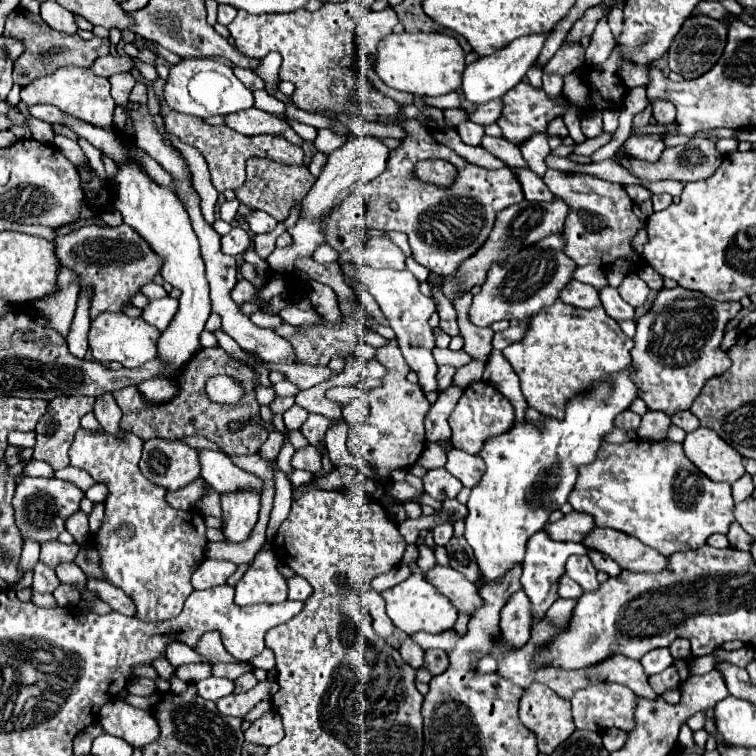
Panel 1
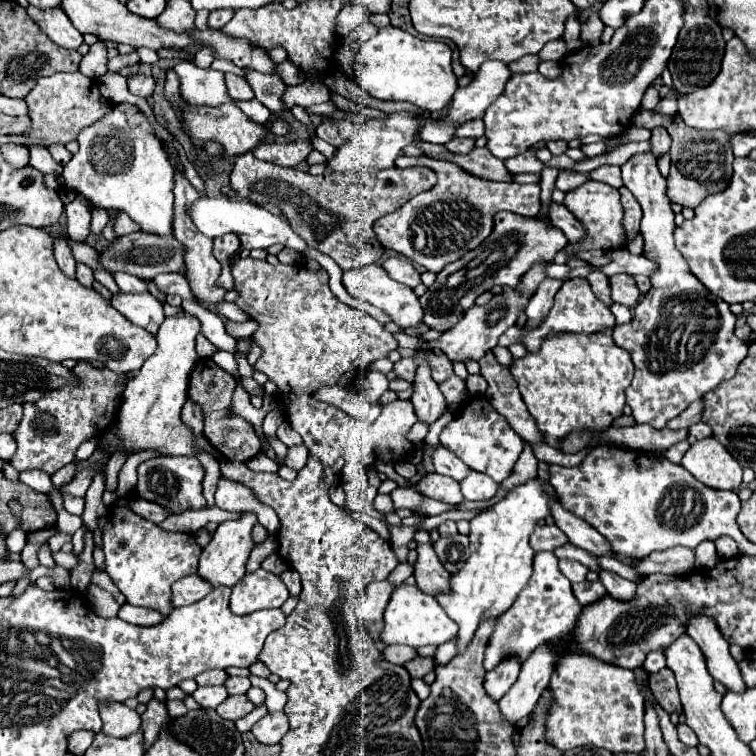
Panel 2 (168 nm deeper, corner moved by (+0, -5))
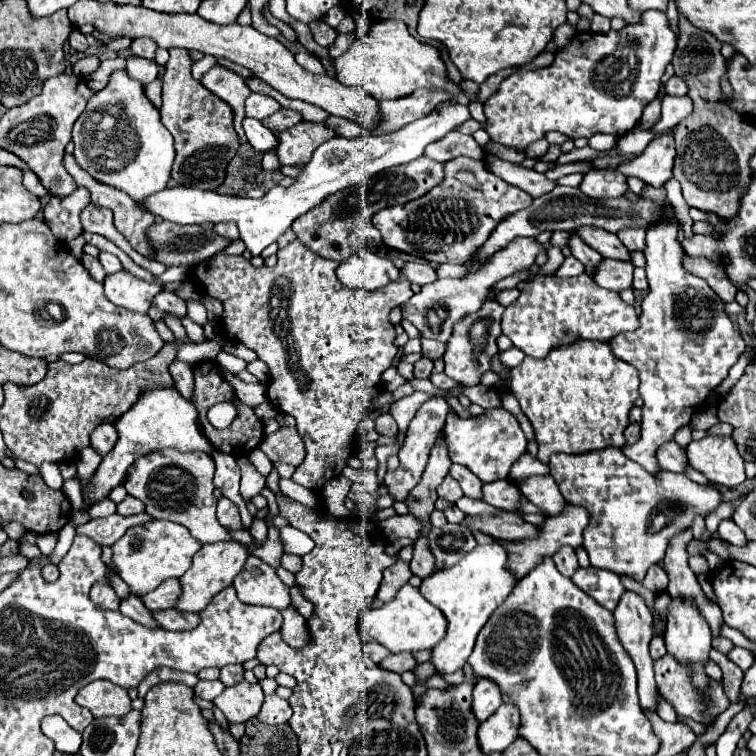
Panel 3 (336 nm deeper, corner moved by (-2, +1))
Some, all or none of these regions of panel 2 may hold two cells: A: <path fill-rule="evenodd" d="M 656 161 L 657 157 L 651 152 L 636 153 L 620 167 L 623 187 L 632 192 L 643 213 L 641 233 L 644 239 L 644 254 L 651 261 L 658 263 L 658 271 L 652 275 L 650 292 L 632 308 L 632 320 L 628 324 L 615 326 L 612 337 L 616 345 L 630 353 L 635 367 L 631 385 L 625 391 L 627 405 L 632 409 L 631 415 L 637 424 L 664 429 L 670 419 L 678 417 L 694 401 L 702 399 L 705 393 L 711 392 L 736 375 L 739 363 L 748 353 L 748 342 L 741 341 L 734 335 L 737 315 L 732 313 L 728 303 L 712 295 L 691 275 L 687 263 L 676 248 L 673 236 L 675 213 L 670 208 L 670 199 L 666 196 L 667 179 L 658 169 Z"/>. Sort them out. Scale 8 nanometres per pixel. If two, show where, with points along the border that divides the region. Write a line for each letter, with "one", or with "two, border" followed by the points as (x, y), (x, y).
A: one

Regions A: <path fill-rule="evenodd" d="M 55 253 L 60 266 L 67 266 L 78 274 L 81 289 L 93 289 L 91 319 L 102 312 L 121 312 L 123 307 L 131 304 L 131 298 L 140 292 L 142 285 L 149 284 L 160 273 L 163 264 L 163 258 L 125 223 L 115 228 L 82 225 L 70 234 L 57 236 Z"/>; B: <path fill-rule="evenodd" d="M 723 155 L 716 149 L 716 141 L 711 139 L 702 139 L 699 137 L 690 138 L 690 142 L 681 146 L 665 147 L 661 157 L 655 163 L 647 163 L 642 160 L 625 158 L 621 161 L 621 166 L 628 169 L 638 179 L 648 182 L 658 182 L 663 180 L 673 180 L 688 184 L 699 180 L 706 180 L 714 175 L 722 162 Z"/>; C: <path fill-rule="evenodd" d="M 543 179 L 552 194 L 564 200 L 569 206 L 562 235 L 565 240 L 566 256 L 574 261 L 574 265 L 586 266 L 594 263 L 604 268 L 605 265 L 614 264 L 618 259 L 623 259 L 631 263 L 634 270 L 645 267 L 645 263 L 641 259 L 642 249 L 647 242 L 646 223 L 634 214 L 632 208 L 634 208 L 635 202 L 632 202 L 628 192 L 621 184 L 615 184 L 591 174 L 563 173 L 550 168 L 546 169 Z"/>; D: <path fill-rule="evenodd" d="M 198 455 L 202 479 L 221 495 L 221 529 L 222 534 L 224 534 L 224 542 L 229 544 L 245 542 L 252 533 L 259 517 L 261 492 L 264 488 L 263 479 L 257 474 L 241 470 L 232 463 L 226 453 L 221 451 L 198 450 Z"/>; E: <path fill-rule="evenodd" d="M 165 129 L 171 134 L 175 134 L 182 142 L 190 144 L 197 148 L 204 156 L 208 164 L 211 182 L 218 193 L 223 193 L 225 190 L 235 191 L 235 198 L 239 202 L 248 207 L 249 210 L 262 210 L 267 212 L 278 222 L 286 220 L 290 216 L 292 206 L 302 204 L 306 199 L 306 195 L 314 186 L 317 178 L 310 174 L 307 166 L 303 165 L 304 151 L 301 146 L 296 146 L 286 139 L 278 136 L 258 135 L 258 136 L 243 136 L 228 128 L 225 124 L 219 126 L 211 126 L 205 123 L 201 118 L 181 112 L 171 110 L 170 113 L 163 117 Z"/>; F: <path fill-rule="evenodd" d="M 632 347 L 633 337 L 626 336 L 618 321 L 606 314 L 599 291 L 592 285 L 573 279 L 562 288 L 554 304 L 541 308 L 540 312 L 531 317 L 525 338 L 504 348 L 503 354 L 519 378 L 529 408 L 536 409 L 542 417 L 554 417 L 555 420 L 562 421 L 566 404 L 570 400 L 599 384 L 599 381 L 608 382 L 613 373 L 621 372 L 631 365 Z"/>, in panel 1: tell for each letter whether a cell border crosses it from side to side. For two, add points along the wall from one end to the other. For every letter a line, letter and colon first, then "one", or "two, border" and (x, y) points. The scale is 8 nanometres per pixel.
A: one
B: one
C: one
D: two, border (220, 494), (247, 489), (260, 495)
E: two, border (302, 165), (252, 156), (245, 162), (245, 180), (234, 190)
F: two, border (558, 299), (564, 303), (584, 309), (597, 305), (601, 306)

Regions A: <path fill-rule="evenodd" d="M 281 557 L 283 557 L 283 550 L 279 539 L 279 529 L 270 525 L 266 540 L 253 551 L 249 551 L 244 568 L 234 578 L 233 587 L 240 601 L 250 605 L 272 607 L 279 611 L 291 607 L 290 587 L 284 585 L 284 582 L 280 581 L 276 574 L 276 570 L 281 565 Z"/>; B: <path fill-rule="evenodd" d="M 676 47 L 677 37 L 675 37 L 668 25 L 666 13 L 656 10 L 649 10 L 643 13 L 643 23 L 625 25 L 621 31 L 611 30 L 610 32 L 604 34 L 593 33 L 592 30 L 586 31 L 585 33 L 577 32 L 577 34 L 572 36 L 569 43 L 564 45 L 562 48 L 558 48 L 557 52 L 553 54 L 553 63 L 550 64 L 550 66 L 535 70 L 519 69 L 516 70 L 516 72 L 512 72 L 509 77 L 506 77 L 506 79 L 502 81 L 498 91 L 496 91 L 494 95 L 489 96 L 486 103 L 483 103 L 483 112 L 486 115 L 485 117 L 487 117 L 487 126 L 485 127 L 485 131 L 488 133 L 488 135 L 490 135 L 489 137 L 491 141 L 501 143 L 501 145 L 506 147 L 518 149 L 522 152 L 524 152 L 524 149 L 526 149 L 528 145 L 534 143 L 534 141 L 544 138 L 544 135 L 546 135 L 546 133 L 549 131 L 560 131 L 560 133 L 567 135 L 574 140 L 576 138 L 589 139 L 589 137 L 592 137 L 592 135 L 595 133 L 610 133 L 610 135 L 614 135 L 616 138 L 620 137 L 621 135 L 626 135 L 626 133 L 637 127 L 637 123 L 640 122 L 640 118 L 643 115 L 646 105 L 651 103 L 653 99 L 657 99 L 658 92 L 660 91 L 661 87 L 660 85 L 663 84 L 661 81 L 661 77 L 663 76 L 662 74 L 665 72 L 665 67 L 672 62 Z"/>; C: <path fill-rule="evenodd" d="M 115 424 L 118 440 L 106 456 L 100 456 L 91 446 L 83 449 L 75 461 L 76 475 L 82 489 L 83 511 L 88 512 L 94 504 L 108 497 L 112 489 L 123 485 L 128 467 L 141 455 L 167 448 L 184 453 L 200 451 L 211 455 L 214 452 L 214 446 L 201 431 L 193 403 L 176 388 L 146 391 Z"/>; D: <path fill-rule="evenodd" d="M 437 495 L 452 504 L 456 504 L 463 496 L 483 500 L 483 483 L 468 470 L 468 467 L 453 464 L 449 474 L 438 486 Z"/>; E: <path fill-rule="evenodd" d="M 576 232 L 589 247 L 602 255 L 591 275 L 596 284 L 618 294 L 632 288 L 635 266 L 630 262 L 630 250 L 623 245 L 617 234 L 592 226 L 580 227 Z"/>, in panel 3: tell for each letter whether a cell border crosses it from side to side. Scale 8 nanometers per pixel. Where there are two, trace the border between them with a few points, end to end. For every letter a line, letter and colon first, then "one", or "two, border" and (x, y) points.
A: two, border (249, 555), (252, 554), (260, 558), (275, 570)
B: one
C: two, border (103, 456), (88, 478), (78, 477)
D: two, border (449, 473), (457, 482), (464, 495)
E: two, border (602, 258), (616, 258), (620, 261), (629, 262)

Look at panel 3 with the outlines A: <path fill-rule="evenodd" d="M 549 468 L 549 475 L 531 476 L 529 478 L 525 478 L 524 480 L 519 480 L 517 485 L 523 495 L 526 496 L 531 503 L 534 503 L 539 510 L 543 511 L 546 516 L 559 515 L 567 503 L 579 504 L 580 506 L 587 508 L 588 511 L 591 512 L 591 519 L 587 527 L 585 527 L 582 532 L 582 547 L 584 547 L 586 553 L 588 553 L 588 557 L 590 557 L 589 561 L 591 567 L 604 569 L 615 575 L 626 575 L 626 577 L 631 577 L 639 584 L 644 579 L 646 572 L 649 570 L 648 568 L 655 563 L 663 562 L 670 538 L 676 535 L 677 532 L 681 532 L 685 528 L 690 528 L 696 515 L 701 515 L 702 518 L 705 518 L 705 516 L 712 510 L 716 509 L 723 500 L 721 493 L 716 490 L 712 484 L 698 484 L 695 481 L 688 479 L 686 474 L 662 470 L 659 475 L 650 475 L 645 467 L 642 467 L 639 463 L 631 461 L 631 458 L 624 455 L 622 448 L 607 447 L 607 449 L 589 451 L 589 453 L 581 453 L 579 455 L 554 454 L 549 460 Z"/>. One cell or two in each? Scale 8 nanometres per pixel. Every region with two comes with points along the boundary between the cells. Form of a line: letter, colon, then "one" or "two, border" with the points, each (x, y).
A: two, border (550, 474), (559, 492), (567, 502)

